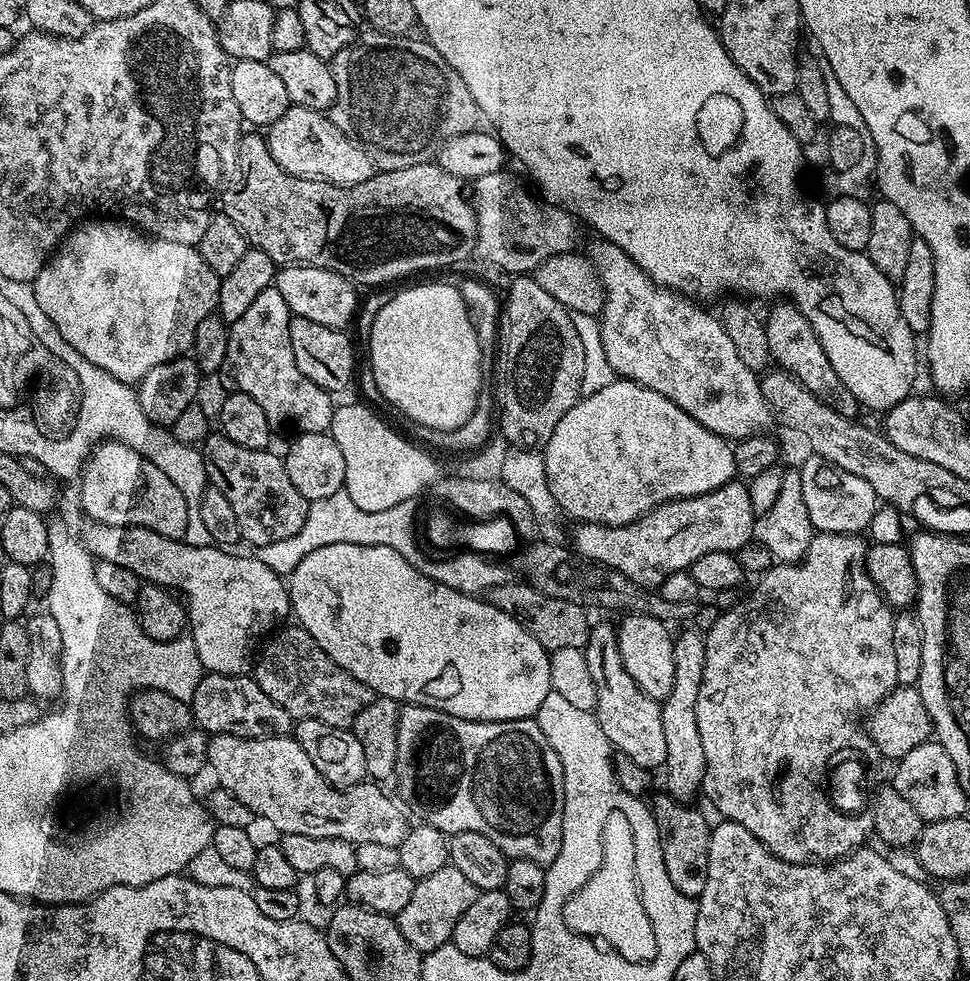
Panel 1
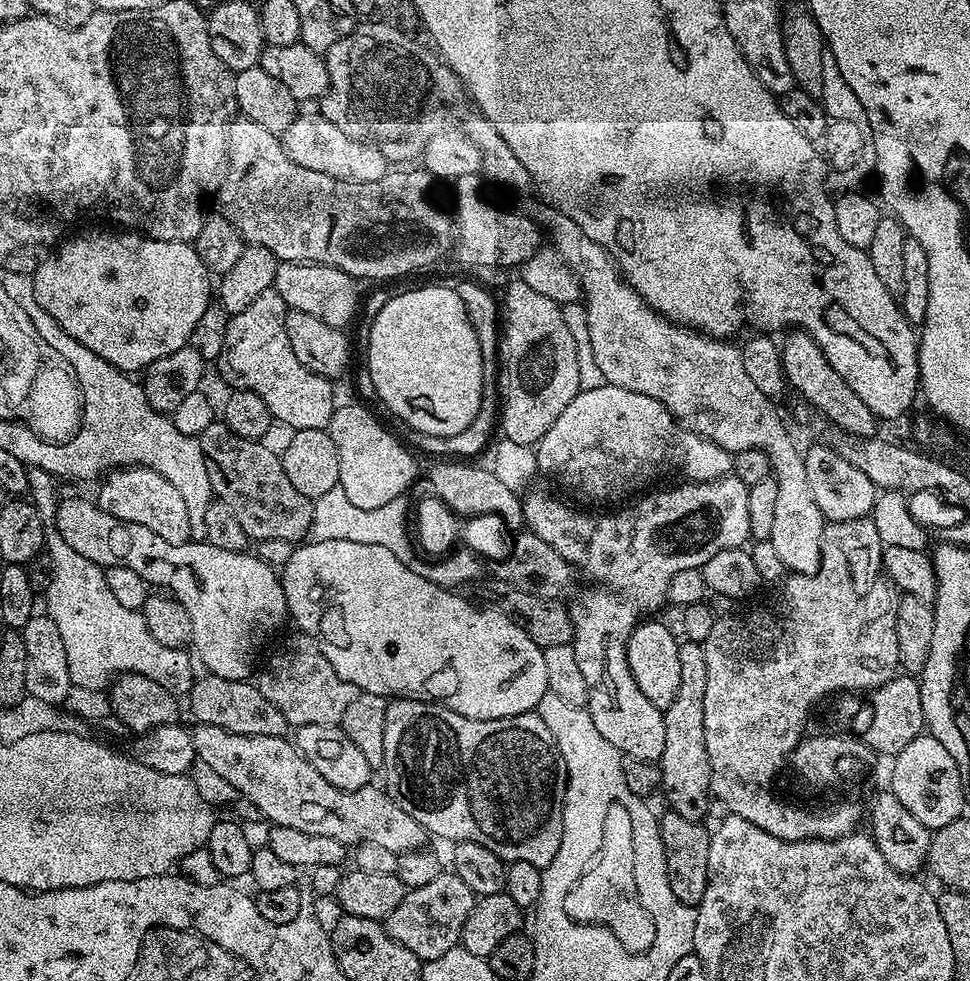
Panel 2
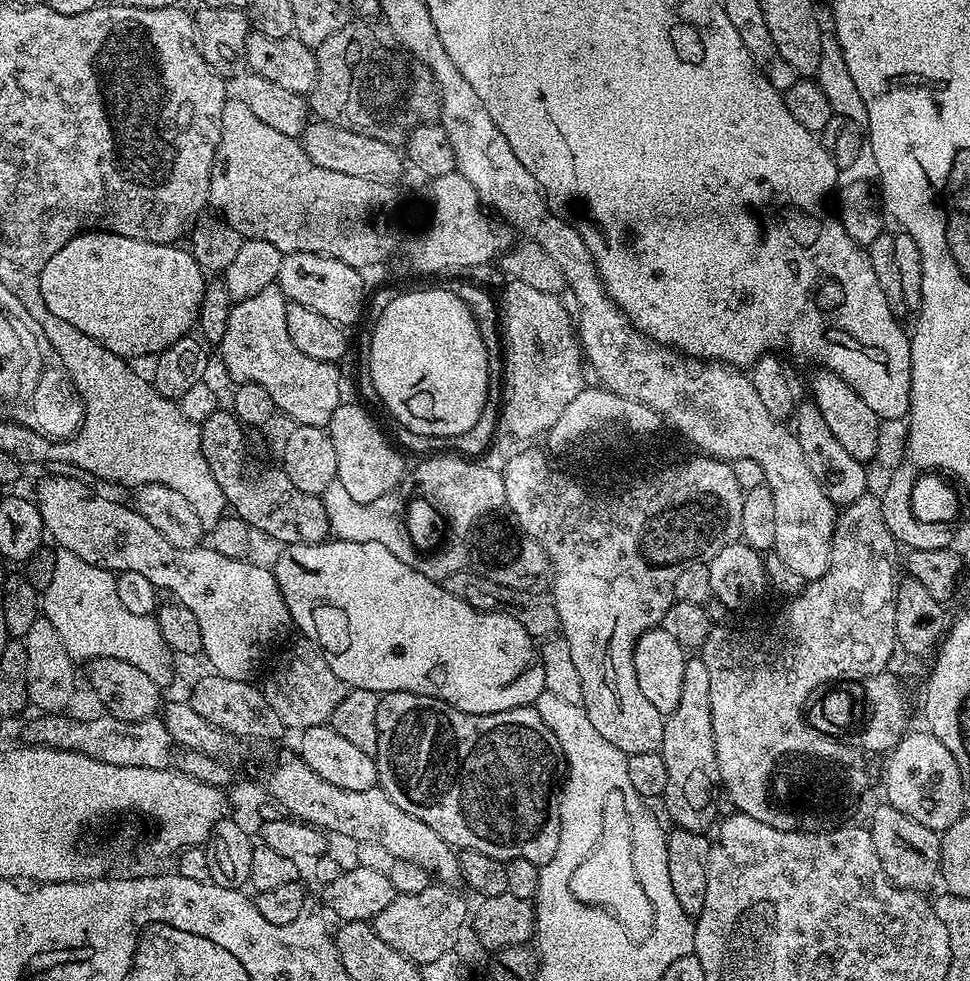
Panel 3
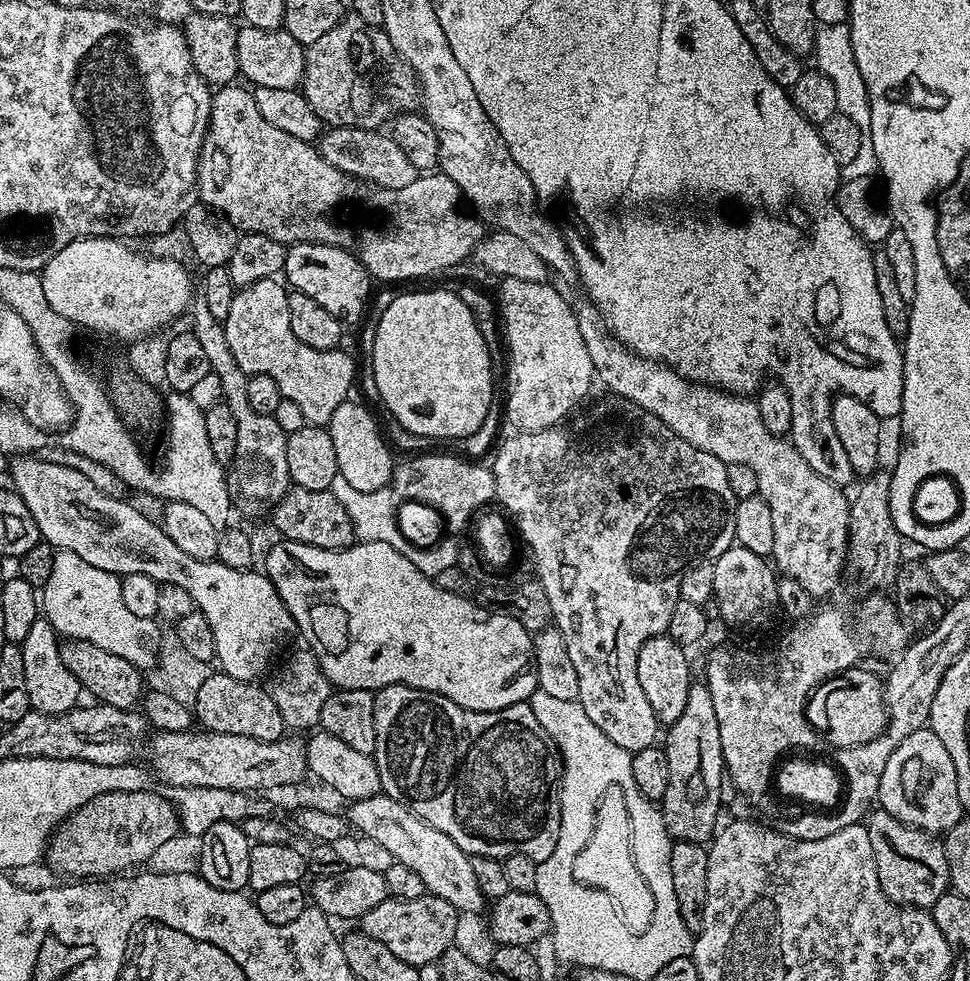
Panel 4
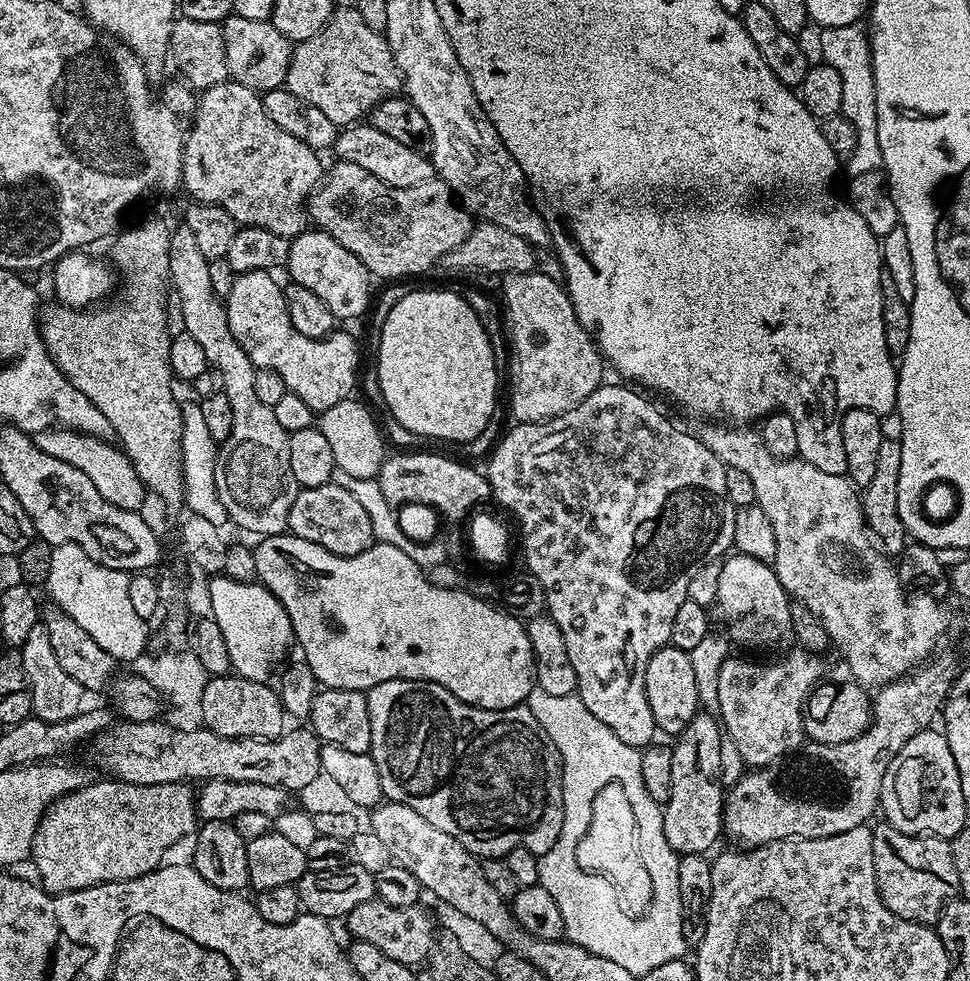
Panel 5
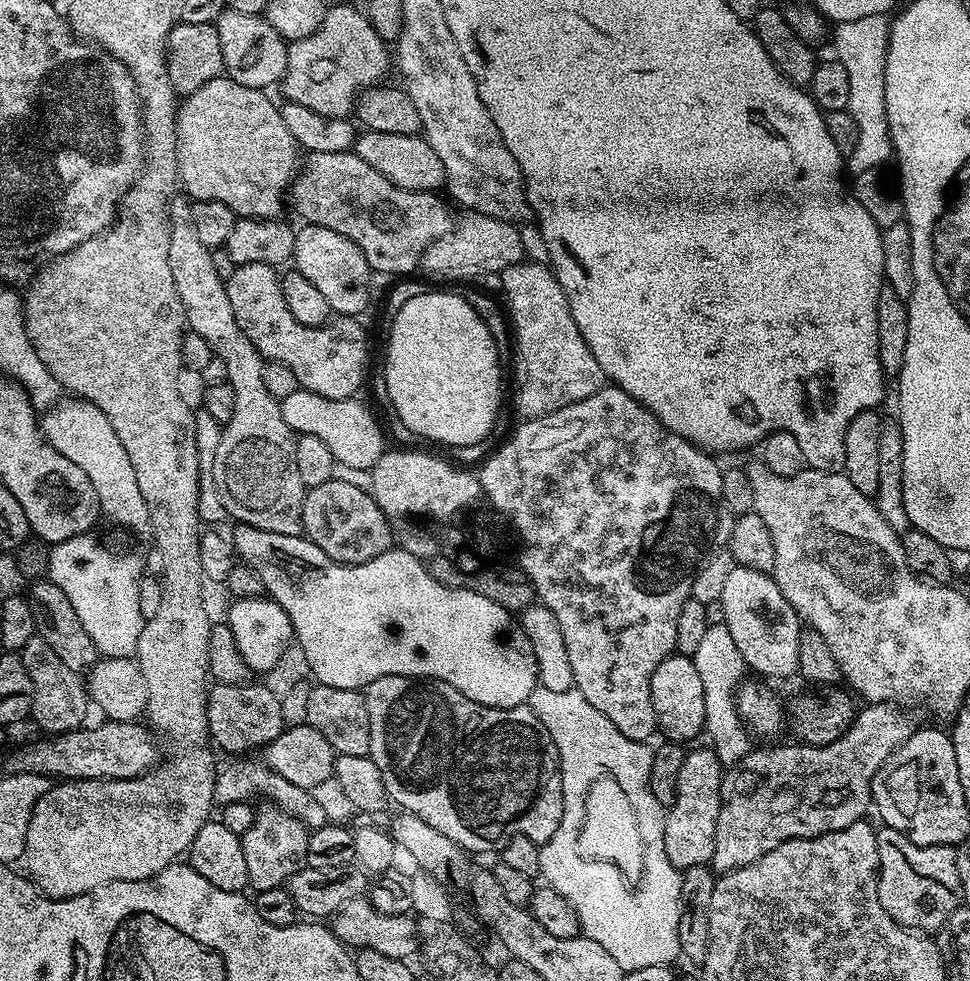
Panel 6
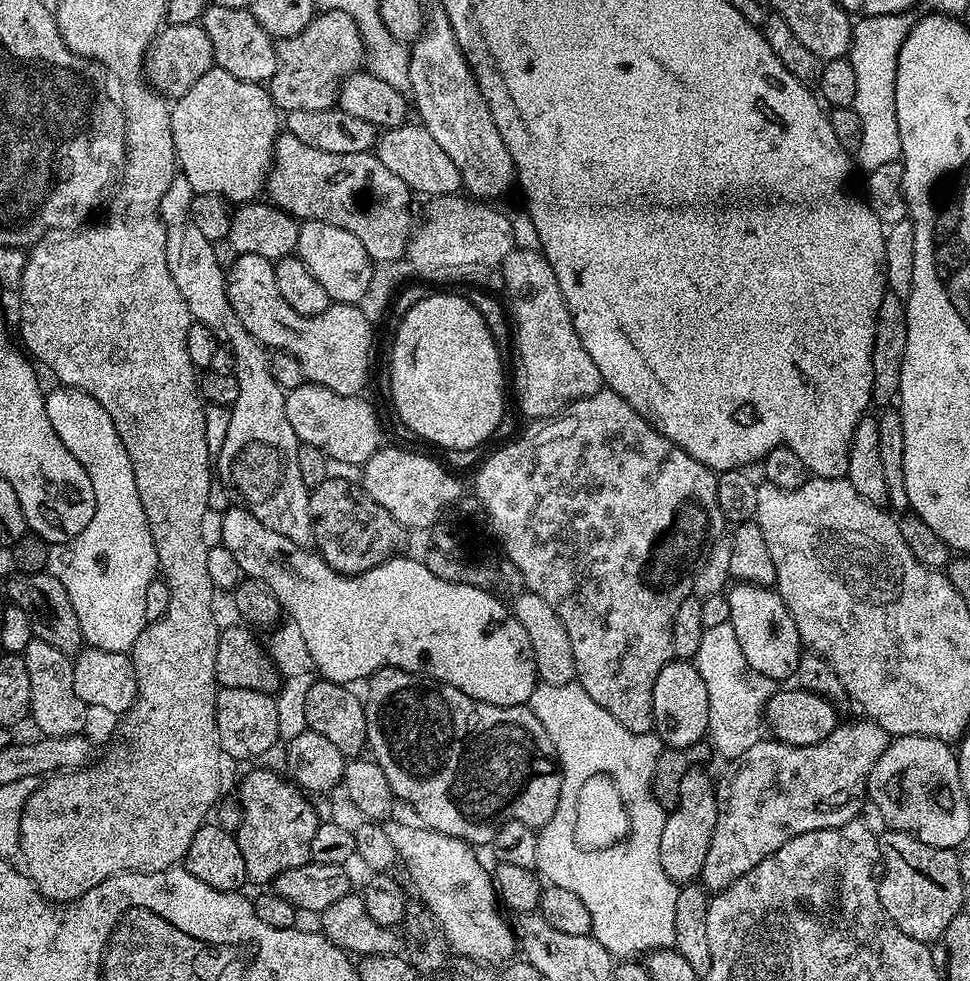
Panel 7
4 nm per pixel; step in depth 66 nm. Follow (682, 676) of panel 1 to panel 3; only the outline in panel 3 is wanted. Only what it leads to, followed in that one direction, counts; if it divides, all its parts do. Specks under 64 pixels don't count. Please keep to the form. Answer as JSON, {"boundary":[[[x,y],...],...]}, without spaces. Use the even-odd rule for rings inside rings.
{"boundary":[[[689,658],[686,662],[686,671],[682,677],[682,699],[678,701],[678,710],[671,712],[664,721],[659,754],[666,762],[666,790],[662,803],[669,818],[673,820],[671,823],[682,830],[707,833],[717,823],[716,799],[721,799],[722,789],[718,758],[714,750],[714,718],[710,716],[710,674],[702,659]]]}

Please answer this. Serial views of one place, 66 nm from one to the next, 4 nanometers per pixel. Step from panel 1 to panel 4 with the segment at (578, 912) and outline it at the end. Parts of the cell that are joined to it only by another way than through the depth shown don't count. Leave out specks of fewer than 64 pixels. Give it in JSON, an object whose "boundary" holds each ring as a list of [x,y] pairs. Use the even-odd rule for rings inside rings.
{"boundary":[[[610,786],[606,794],[598,802],[596,811],[596,821],[594,822],[594,834],[591,835],[590,842],[582,846],[578,858],[574,858],[574,878],[580,884],[585,884],[587,888],[597,888],[605,892],[616,904],[616,911],[626,922],[626,926],[633,930],[643,930],[652,924],[652,916],[656,913],[656,897],[652,895],[651,883],[642,873],[641,865],[634,855],[634,833],[632,830],[632,810],[629,801],[626,799],[625,789],[618,786]]]}

